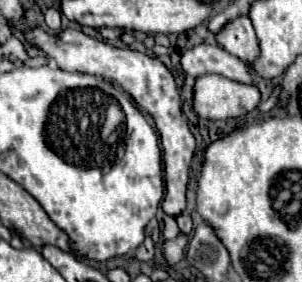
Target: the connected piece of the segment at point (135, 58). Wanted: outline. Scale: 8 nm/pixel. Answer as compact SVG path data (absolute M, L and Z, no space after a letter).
M69 28L59 32L57 36L49 36L43 30L31 30L27 32L29 42L33 42L37 48L47 52L59 68L67 72L83 72L93 76L111 78L121 84L125 92L131 94L131 98L137 102L139 108L149 112L155 120L155 126L161 134L161 146L163 146L163 162L165 162L165 188L167 194L163 198L161 208L169 216L177 216L186 208L187 180L189 180L189 164L195 152L195 138L189 132L187 120L181 114L181 94L177 88L177 82L169 68L155 56L141 54L137 50L127 48L115 48L111 44L105 44L101 40L89 38L77 28Z

